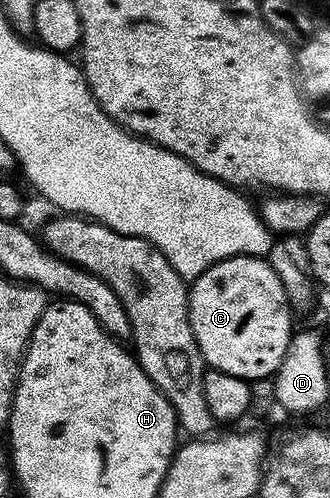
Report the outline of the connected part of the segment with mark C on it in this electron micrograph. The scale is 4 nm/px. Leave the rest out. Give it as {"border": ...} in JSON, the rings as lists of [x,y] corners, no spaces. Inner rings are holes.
{"border":[[[230,257],[209,267],[190,282],[187,295],[189,323],[197,339],[204,362],[217,371],[229,371],[229,375],[243,377],[246,381],[258,381],[261,377],[276,374],[287,355],[293,334],[291,312],[293,306],[287,299],[287,288],[262,257]]]}

